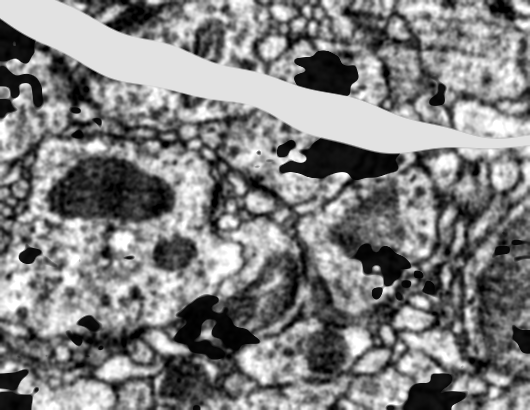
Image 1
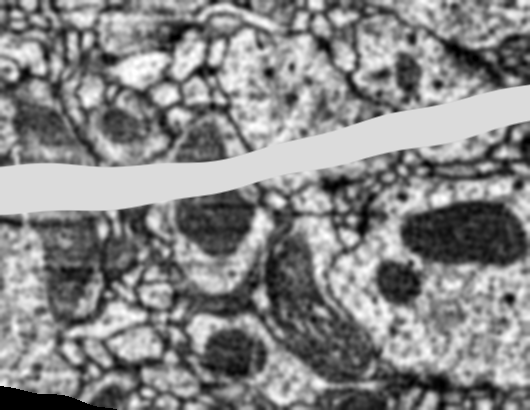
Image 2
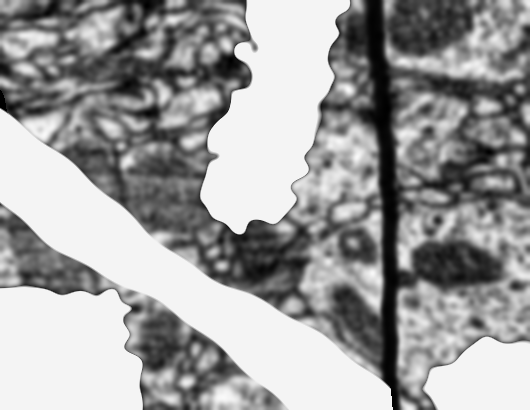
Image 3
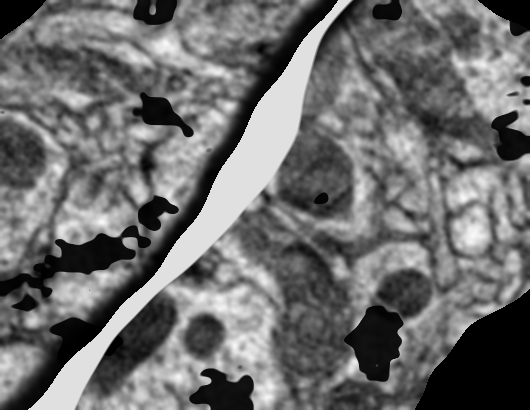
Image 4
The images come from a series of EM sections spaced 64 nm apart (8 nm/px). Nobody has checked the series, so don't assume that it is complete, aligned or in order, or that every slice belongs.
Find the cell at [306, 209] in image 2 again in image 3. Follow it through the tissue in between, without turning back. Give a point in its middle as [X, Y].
[344, 212]

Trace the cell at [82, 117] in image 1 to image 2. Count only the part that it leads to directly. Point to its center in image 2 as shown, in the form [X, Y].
[505, 152]

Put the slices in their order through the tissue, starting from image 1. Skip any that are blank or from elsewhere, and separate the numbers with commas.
1, 2, 4, 3

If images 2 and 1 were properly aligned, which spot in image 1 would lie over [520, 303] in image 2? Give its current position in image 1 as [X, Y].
[52, 246]

